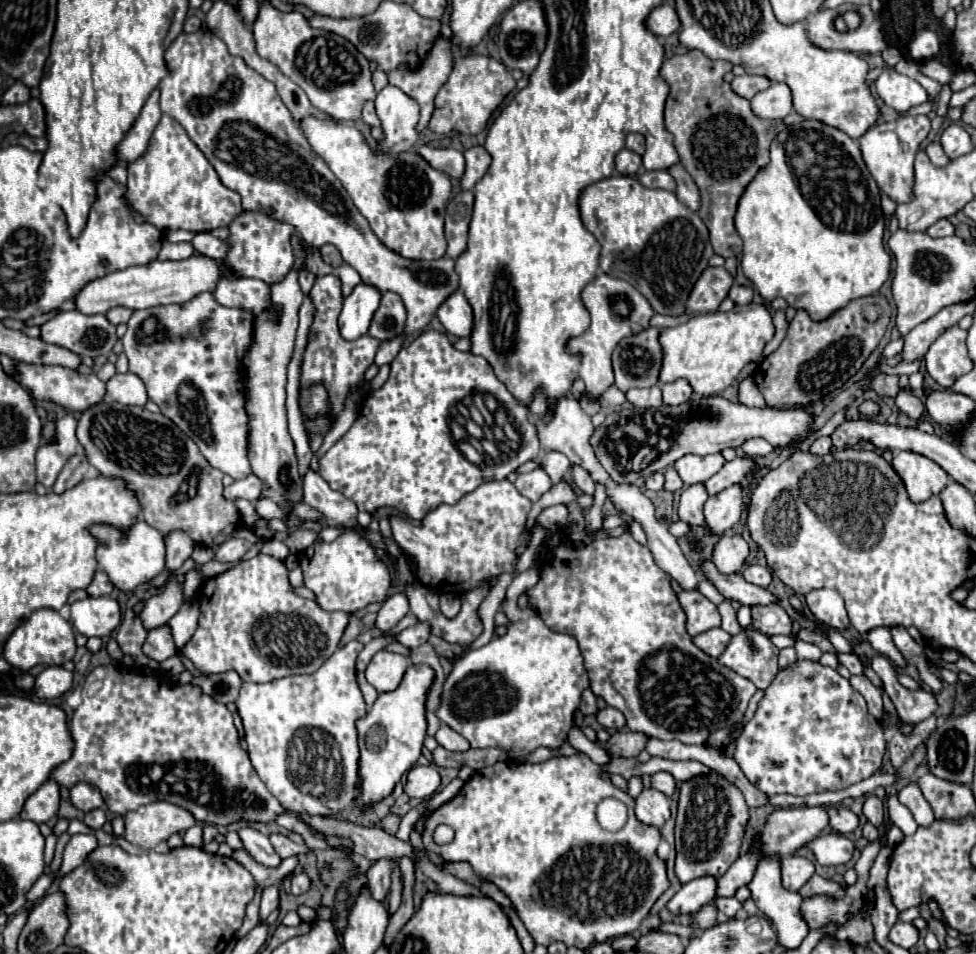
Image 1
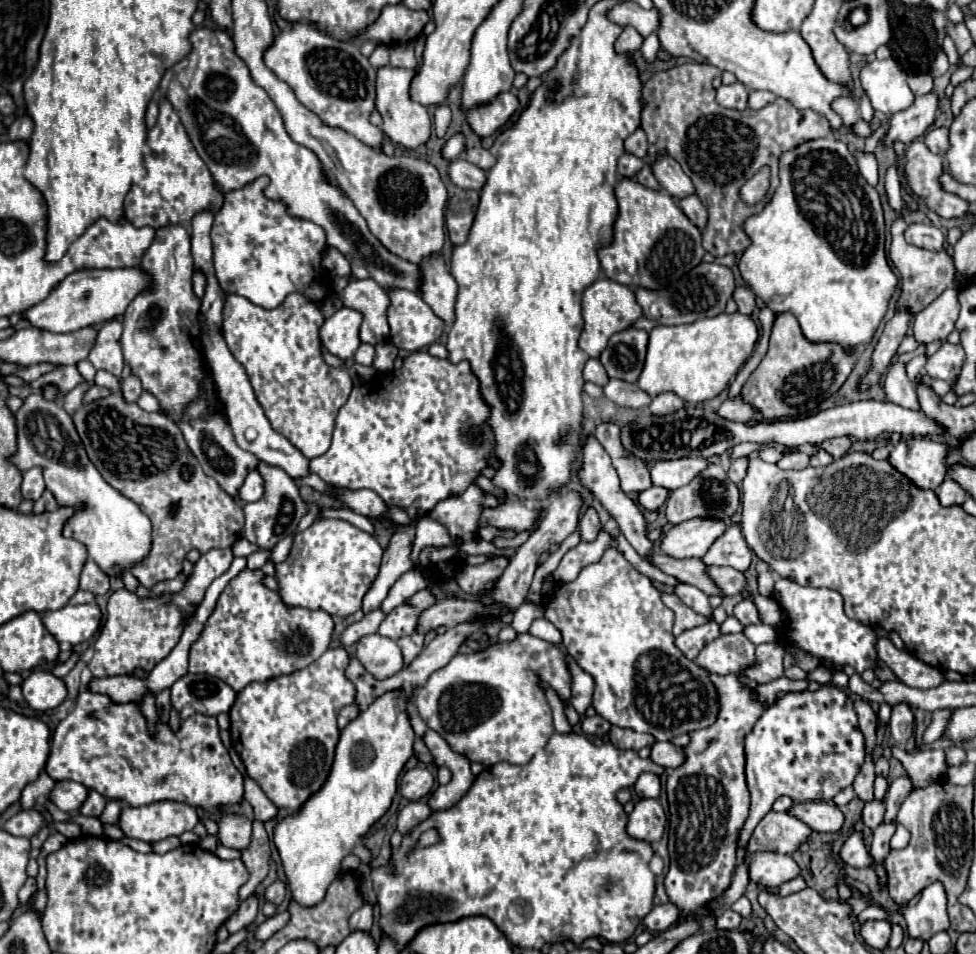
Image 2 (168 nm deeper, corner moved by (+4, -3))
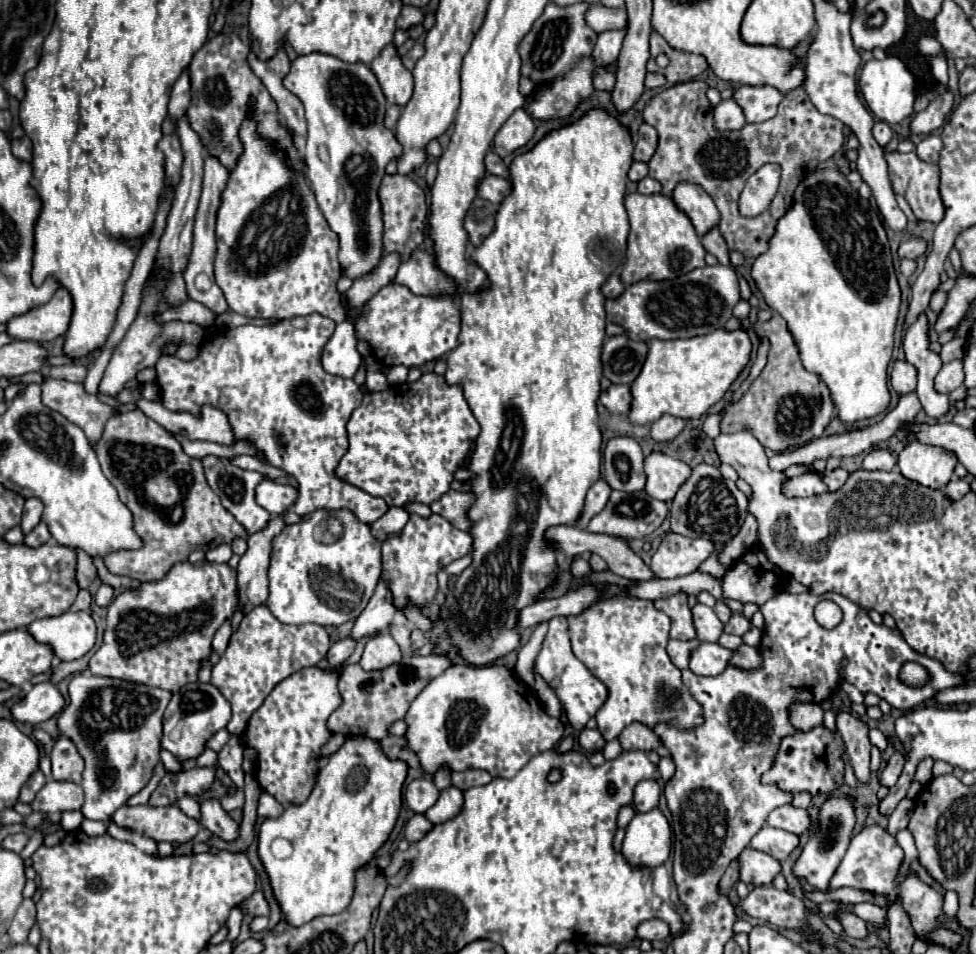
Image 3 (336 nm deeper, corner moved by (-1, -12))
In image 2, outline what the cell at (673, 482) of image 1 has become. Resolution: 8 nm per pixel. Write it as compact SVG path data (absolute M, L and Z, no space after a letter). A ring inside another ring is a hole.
M652 486L652 488L644 490L644 492L640 492L636 502L638 502L638 506L640 506L642 510L654 512L654 510L658 510L658 508L666 502L666 498L668 498L668 490L662 490L662 488L658 488L658 486Z

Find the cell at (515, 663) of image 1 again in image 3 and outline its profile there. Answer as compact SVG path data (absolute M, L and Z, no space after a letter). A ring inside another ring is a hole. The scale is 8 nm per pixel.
M453 665L443 675L435 677L411 703L409 713L405 717L407 723L407 739L409 747L417 753L423 771L435 773L439 765L449 763L451 771L465 769L483 769L491 773L491 777L515 777L515 773L527 765L527 761L543 751L553 749L565 727L559 719L547 715L537 699L531 695L531 689L523 687L521 681L503 665Z

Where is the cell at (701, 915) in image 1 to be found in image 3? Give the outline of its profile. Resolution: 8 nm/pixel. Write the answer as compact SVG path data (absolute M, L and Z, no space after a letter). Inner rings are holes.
M765 825L751 839L749 847L757 849L757 851L763 851L763 853L769 853L777 861L785 861L791 855L791 851L799 847L799 837L795 833L789 833L789 831Z

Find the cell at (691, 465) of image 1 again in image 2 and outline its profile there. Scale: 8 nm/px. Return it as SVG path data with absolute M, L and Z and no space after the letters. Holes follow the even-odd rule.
M678 458L678 460L658 460L650 468L652 484L662 486L666 490L676 490L680 486L686 486L694 474L700 474L708 462L704 458Z

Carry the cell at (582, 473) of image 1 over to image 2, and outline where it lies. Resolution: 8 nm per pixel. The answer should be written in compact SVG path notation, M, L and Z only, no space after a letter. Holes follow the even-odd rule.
M586 508L584 514L582 514L582 518L580 518L580 538L582 538L582 542L596 540L600 528L602 528L602 524L598 520L596 510L594 508Z

